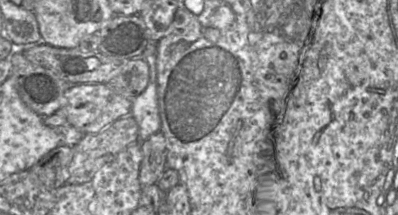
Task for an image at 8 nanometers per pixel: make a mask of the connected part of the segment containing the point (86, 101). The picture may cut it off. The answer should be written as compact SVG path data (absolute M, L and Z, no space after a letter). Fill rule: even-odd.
M106 83L72 85L66 92L66 104L57 113L83 134L96 134L121 117L131 114L132 99L114 92Z

